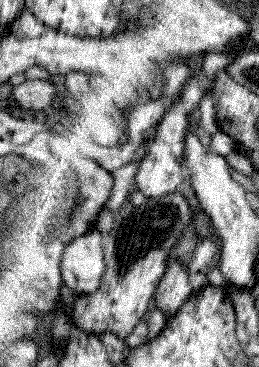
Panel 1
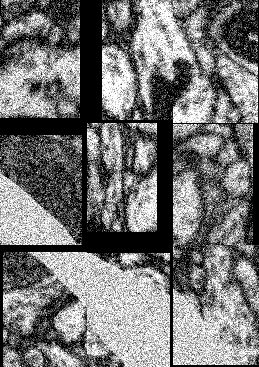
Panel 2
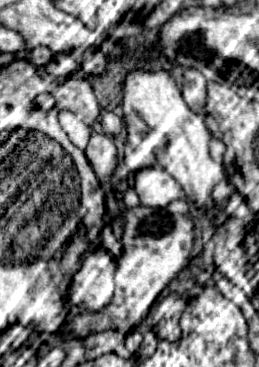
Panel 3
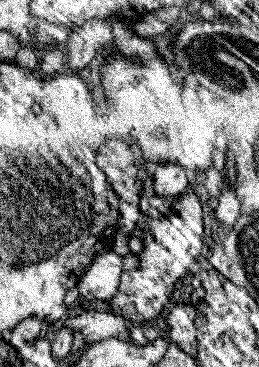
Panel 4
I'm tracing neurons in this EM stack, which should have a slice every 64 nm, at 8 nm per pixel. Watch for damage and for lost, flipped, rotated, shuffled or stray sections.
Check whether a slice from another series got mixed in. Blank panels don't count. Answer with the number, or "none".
none

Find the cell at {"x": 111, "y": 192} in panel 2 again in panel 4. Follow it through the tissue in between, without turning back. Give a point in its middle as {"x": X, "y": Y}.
{"x": 118, "y": 164}

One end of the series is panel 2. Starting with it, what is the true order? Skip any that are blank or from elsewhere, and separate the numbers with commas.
2, 4, 3, 1

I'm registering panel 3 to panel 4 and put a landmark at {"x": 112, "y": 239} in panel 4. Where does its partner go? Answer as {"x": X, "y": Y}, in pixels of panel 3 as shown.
{"x": 103, "y": 245}

